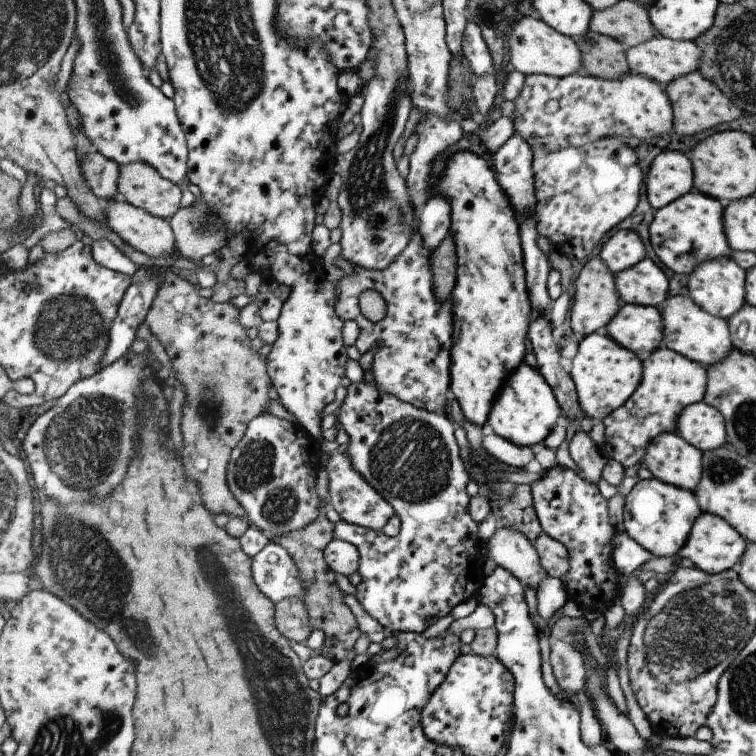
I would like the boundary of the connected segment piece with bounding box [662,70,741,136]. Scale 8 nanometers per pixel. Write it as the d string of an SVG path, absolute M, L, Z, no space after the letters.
M697 70L683 77L677 77L662 87L671 100L674 120L673 130L677 134L691 136L691 134L701 133L707 128L713 129L723 122L729 122L729 120L735 120L735 118L741 116L741 110L737 110L729 102L729 98L725 98L721 94L720 87L703 78Z

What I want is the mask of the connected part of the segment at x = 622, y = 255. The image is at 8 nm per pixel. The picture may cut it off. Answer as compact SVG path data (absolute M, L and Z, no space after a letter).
M634 230L617 231L603 246L600 257L611 269L620 273L639 264L647 256L641 235Z

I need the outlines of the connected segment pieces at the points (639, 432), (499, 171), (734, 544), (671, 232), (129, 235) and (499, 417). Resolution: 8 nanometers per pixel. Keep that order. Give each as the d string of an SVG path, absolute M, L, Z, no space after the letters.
M660 346L644 361L644 376L636 393L620 408L604 418L605 458L618 460L625 468L643 462L648 446L658 436L676 430L676 418L682 408L702 400L705 392L705 370L692 359L668 347Z
M517 133L493 157L496 177L512 201L517 220L529 219L538 203L534 150Z
M701 512L676 558L679 564L689 564L709 574L720 573L722 570L735 566L744 553L745 545L747 545L746 540L741 538L741 535L729 526L728 522L715 515Z
M697 190L689 191L671 204L656 209L650 235L659 262L665 268L671 268L675 274L688 275L705 261L730 256L731 250L723 230L722 210L723 207L716 198Z
M109 200L104 203L107 216L107 226L114 231L123 242L129 244L137 251L141 251L148 256L169 256L177 257L176 236L168 219L159 218L151 214L148 210L137 208L129 202L115 202Z
M523 362L501 389L490 414L488 424L495 434L517 443L519 446L536 446L543 441L552 441L551 430L562 423L563 411L557 400L556 391L545 380L538 367Z

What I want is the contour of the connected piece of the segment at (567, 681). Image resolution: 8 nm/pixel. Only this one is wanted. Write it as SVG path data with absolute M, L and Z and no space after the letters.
M557 640L551 647L550 660L553 675L563 691L577 694L585 690L588 668L584 654L573 644Z

